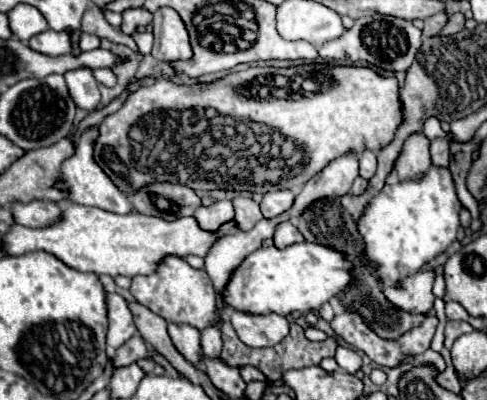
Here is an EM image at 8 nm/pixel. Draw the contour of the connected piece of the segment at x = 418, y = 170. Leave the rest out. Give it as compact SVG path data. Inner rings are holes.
M423 133L411 135L405 141L403 153L397 159L391 175L387 177L389 185L395 185L397 181L413 181L421 179L431 167L431 157L429 157L429 141Z

